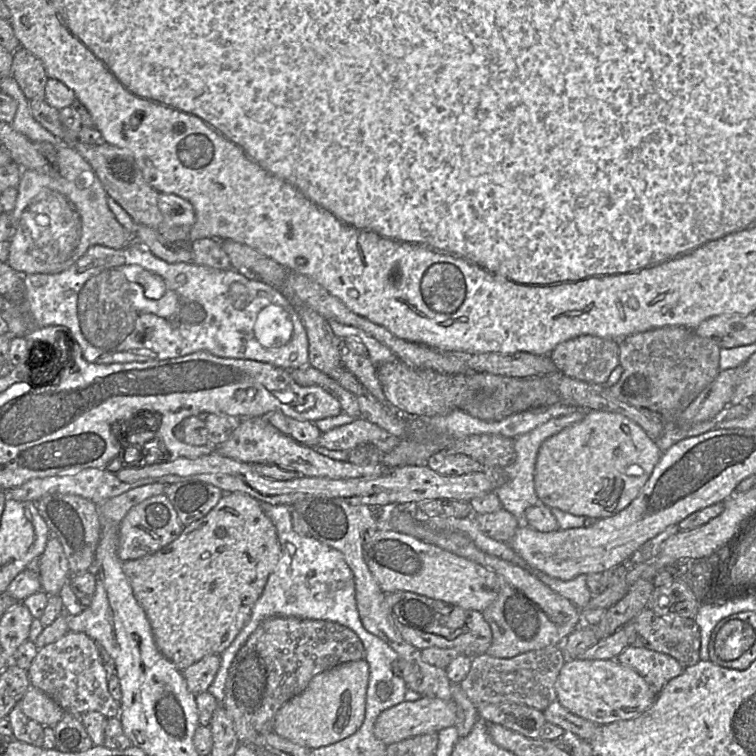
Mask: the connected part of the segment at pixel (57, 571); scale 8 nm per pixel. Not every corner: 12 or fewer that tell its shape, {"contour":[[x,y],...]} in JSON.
{"contour":[[50,536],[38,558],[41,589],[58,595],[71,577],[59,540]]}

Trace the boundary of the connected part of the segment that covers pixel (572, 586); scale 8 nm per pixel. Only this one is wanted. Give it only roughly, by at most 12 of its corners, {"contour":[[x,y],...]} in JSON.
{"contour":[[535,568],[535,575],[553,591],[579,609],[593,597],[586,585],[587,575],[564,581]]}

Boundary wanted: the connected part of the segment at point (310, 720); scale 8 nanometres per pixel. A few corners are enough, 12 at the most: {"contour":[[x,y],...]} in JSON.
{"contour":[[365,659],[315,675],[273,732],[310,749],[365,716]]}

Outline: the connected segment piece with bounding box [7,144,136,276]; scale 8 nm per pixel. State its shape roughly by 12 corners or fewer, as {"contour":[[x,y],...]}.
{"contour":[[57,146],[23,169],[7,264],[62,272],[136,241],[91,165]]}

